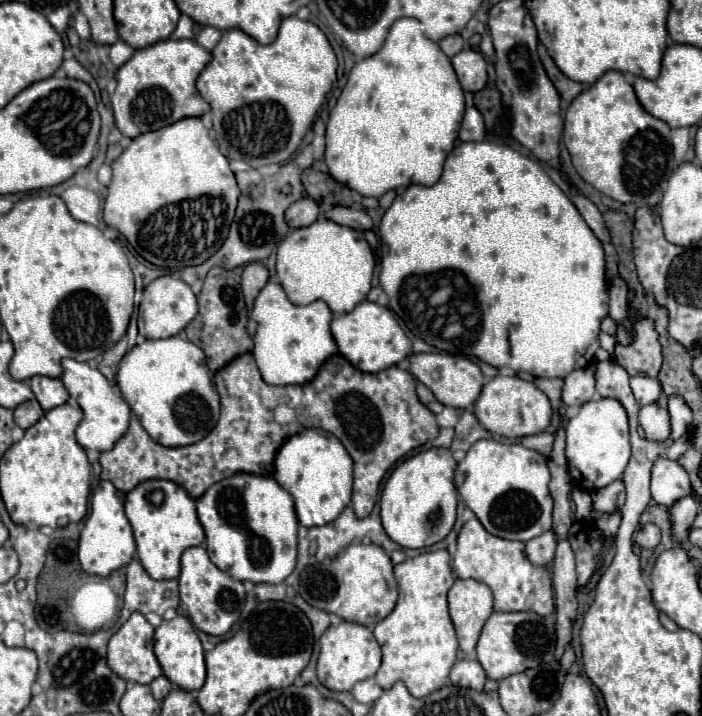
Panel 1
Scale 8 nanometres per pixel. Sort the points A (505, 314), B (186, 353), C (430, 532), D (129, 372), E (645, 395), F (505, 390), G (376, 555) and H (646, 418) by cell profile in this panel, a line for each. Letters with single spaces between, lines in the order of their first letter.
A
B D
C
E
F
G
H

